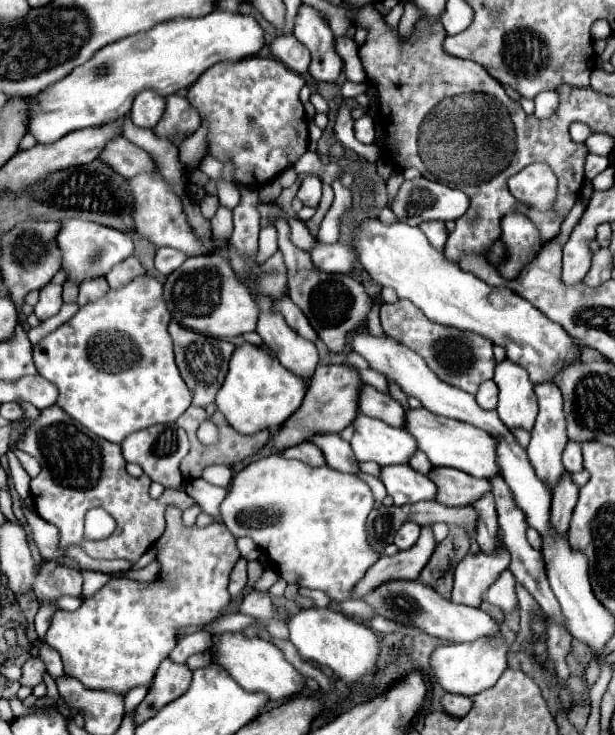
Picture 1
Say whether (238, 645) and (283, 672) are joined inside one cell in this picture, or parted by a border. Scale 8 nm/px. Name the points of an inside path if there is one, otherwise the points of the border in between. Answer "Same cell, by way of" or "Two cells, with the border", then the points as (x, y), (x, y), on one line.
Same cell, by way of (282, 672)

